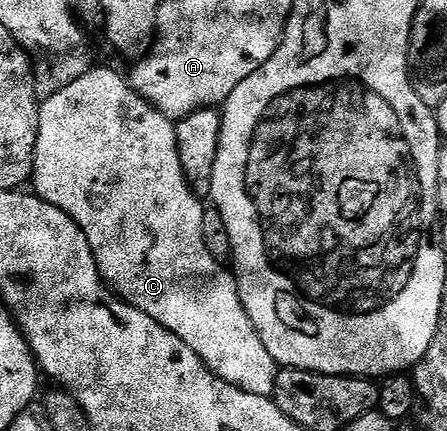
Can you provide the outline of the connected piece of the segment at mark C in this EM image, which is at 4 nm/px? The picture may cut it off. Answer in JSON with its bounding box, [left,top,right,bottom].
[32,67,280,398]

